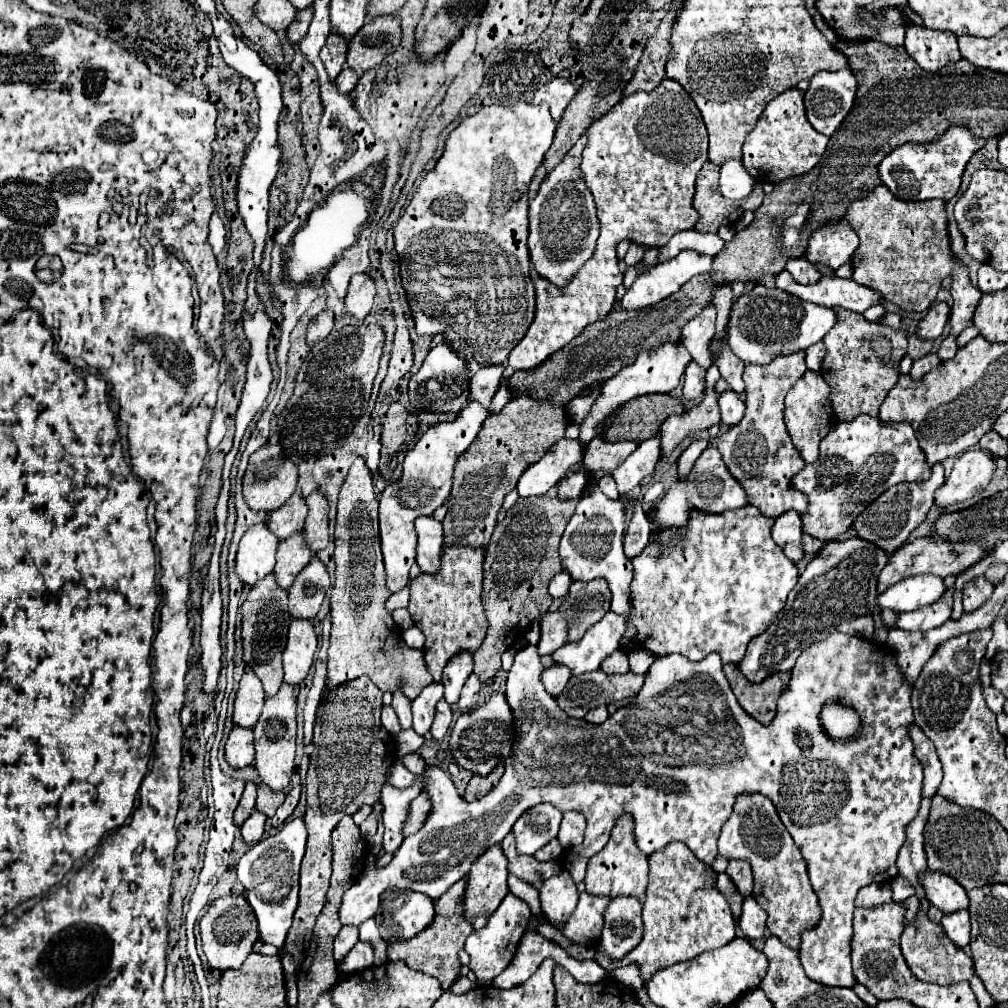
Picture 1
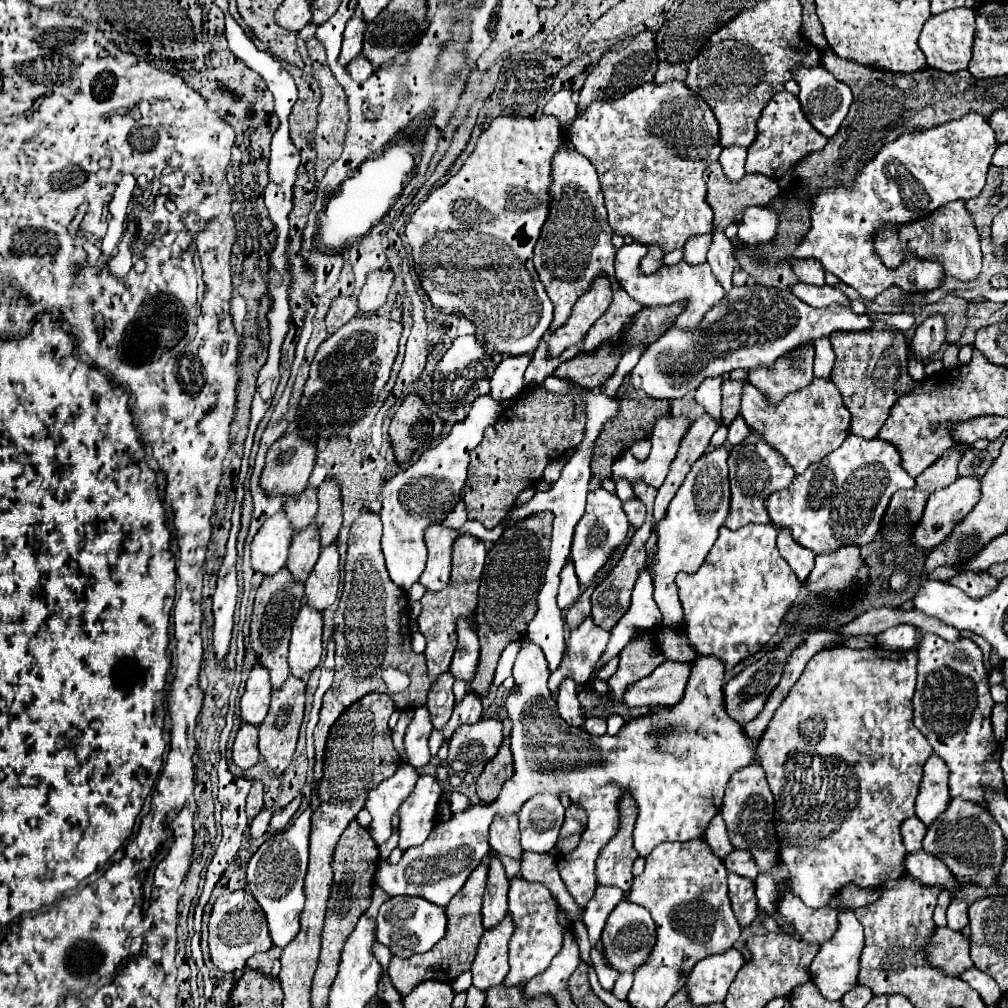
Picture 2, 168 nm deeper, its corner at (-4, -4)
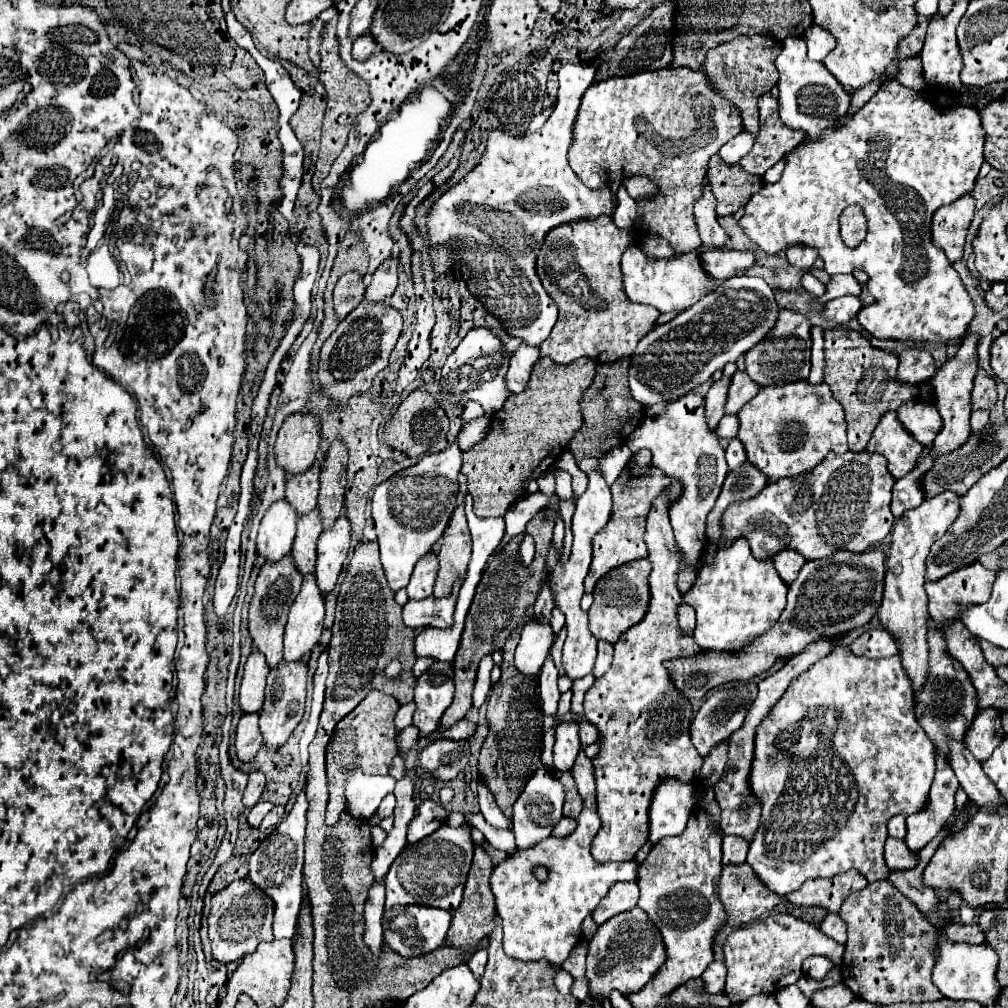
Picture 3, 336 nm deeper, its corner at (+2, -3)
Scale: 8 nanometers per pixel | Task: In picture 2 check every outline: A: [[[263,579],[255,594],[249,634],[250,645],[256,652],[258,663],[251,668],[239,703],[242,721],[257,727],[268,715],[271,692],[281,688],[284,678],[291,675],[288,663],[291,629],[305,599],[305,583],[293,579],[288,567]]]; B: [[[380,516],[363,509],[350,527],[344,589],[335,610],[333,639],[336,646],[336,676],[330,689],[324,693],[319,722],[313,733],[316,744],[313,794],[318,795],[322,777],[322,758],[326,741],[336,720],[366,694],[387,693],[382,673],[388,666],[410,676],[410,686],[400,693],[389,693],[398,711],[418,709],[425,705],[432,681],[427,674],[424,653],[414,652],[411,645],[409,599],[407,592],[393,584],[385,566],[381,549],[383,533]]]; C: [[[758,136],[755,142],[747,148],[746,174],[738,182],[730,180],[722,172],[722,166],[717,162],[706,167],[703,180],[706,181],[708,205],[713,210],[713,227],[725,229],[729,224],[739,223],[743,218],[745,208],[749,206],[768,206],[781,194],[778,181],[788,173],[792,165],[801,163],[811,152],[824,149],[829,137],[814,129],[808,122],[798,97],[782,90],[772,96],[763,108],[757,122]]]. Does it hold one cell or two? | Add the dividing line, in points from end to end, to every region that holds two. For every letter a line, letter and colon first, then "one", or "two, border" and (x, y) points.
A: two, border (258, 663), (261, 663), (268, 671), (270, 685), (273, 688)
B: one
C: two, border (747, 173), (763, 173), (777, 181)

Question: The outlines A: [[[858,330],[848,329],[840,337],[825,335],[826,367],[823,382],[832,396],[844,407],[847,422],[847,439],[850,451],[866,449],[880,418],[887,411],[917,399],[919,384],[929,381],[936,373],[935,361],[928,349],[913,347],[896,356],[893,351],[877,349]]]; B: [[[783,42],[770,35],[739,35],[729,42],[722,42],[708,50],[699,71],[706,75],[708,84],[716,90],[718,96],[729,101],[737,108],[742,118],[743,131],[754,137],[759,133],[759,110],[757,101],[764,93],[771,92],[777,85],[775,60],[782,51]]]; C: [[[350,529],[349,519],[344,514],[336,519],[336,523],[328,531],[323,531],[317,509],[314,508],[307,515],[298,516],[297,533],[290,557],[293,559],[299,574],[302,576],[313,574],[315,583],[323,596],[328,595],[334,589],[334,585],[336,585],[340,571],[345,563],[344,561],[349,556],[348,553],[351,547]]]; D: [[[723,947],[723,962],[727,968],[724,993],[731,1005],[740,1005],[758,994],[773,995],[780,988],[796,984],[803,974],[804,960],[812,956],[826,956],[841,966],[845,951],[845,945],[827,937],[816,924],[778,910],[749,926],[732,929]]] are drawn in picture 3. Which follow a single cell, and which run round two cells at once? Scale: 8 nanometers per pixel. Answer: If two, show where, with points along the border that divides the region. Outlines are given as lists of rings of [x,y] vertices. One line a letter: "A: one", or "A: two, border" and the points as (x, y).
A: two, border (899, 356), (896, 371), (897, 379), (901, 382), (918, 386)
B: one
C: two, border (323, 531), (316, 541), (316, 558), (313, 573)
D: one

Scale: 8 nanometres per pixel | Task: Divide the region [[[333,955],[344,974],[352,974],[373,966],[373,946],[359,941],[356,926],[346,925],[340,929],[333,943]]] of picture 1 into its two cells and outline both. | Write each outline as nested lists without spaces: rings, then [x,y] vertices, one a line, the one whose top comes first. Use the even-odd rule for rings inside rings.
[[[343,926],[333,943],[333,955],[336,962],[341,963],[343,956],[348,954],[354,944],[359,941],[359,931],[356,926]]]
[[[358,941],[348,951],[348,954],[343,956],[341,963],[338,965],[344,974],[352,974],[352,972],[366,970],[366,968],[373,966],[373,956],[373,946],[370,943]]]

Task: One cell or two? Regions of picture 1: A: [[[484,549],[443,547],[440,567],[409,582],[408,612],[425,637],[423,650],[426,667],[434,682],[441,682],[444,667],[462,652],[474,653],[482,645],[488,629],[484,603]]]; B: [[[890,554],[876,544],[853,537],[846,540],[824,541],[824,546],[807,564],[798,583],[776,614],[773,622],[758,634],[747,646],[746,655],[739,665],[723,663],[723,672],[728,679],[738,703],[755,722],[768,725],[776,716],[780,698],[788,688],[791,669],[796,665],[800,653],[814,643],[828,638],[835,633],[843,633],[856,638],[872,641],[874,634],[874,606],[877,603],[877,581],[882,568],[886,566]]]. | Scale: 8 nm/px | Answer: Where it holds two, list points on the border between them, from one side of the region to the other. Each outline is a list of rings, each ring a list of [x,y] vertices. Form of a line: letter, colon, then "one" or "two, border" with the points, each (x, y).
A: one
B: two, border (739, 665), (742, 673), (754, 682), (760, 681), (775, 671), (787, 670), (789, 672)

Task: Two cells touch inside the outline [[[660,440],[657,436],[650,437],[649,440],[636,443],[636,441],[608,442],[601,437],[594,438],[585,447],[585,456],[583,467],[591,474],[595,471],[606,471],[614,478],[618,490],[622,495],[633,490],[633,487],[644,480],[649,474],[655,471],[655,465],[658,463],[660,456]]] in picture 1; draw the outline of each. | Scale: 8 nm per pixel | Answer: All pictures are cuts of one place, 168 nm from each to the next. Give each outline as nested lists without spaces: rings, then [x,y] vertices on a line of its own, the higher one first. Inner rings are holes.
[[[657,436],[641,442],[622,465],[610,474],[621,496],[632,491],[633,487],[639,485],[649,474],[654,473],[655,465],[661,458],[659,446],[660,440]]]
[[[601,437],[594,438],[585,447],[582,465],[591,474],[595,471],[606,471],[611,474],[638,446],[636,441],[608,442]]]

